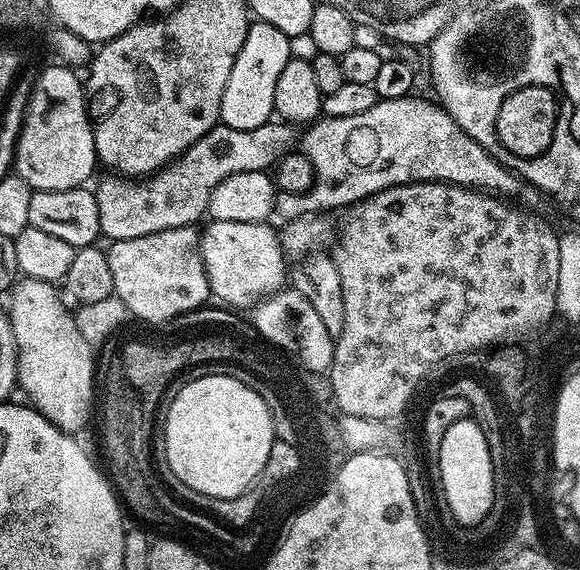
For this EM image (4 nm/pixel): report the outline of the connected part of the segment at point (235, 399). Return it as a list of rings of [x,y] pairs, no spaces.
[[[207,375],[203,379],[195,379],[191,383],[187,383],[183,387],[183,391],[179,391],[179,395],[175,395],[175,399],[168,405],[164,412],[165,421],[163,420],[163,448],[167,463],[172,466],[175,475],[182,480],[187,487],[193,488],[197,492],[201,492],[203,496],[209,497],[237,497],[240,493],[245,492],[260,476],[264,464],[267,463],[267,457],[271,452],[271,445],[275,436],[275,426],[269,407],[264,399],[260,397],[251,387],[244,385],[239,379],[223,375]]]

